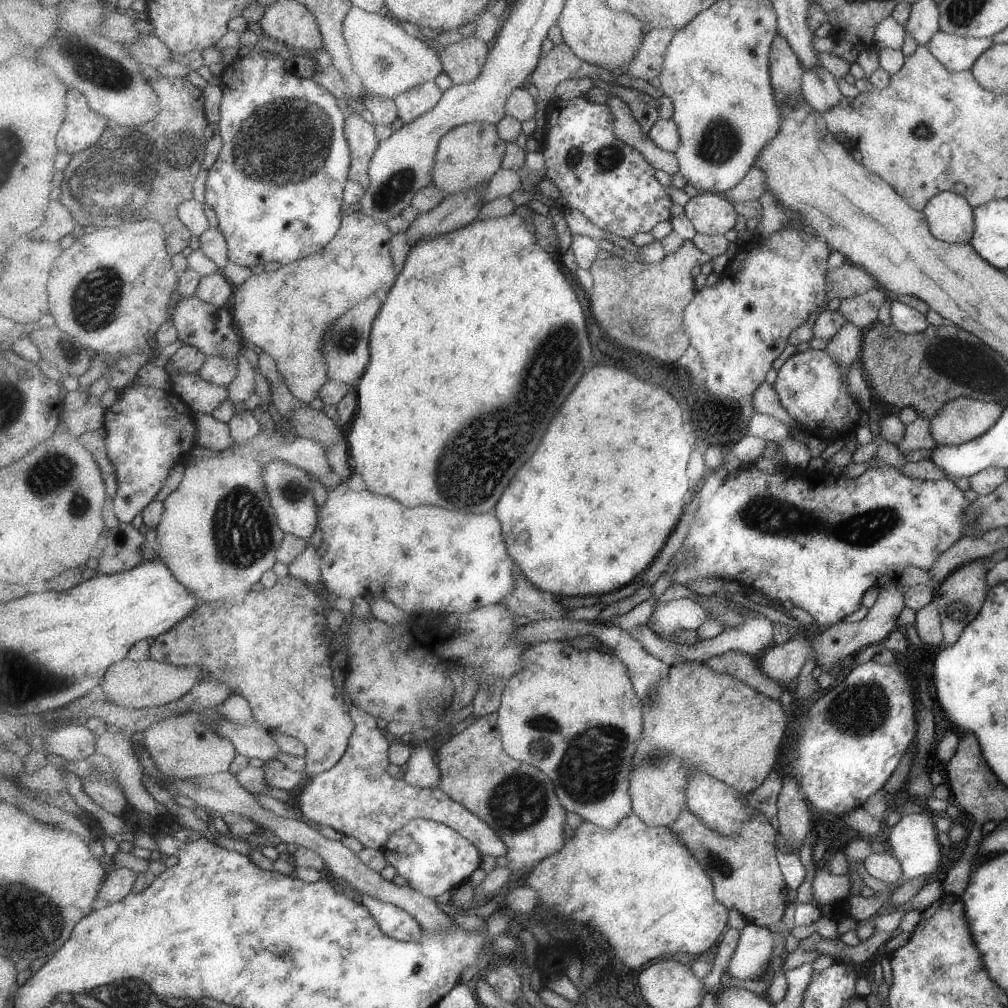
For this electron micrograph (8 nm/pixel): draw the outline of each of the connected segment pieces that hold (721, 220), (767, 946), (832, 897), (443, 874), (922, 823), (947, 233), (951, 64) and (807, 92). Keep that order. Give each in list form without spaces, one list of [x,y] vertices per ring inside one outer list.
[[[699,193],[684,208],[698,232],[706,235],[725,234],[738,223],[737,209],[725,194]]]
[[[747,922],[740,931],[740,937],[726,972],[741,980],[764,979],[770,969],[775,948],[775,937],[771,929]]]
[[[816,868],[813,876],[812,890],[815,898],[821,904],[831,904],[844,900],[848,896],[849,881],[848,874],[834,875],[827,872],[827,868]]]
[[[413,819],[396,832],[383,848],[388,864],[396,867],[409,887],[423,896],[436,899],[463,884],[481,866],[483,854],[460,832],[431,819]]]
[[[923,813],[901,816],[887,836],[887,848],[897,859],[902,875],[901,882],[931,874],[939,868],[935,826]]]
[[[939,191],[922,211],[930,232],[944,243],[967,243],[973,236],[973,208],[959,193]]]
[[[939,30],[925,44],[947,70],[956,73],[969,71],[975,59],[991,45],[990,38],[960,37]]]
[[[823,67],[804,71],[802,91],[807,104],[819,113],[829,110],[842,99],[837,89],[837,79]]]

